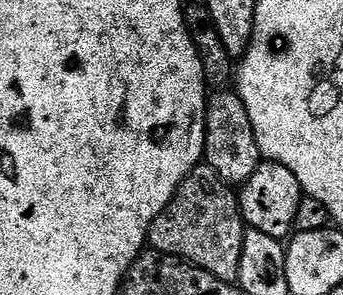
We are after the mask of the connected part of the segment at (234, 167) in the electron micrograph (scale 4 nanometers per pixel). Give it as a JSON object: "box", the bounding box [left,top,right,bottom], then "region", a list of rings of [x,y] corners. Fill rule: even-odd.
{"box":[203,92,262,187],"region":[[[213,92],[209,96],[203,160],[227,185],[233,187],[244,185],[246,179],[250,179],[250,175],[254,175],[254,171],[260,166],[262,158],[254,127],[250,123],[246,103],[242,103],[239,93]]]}

